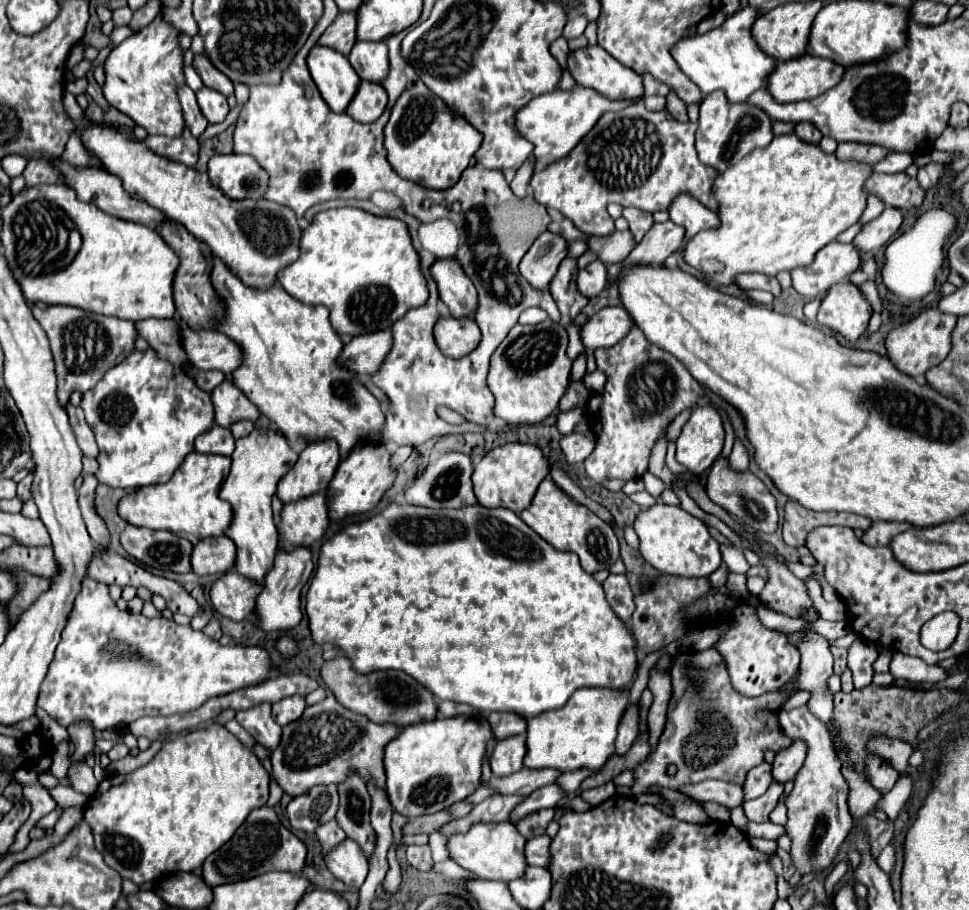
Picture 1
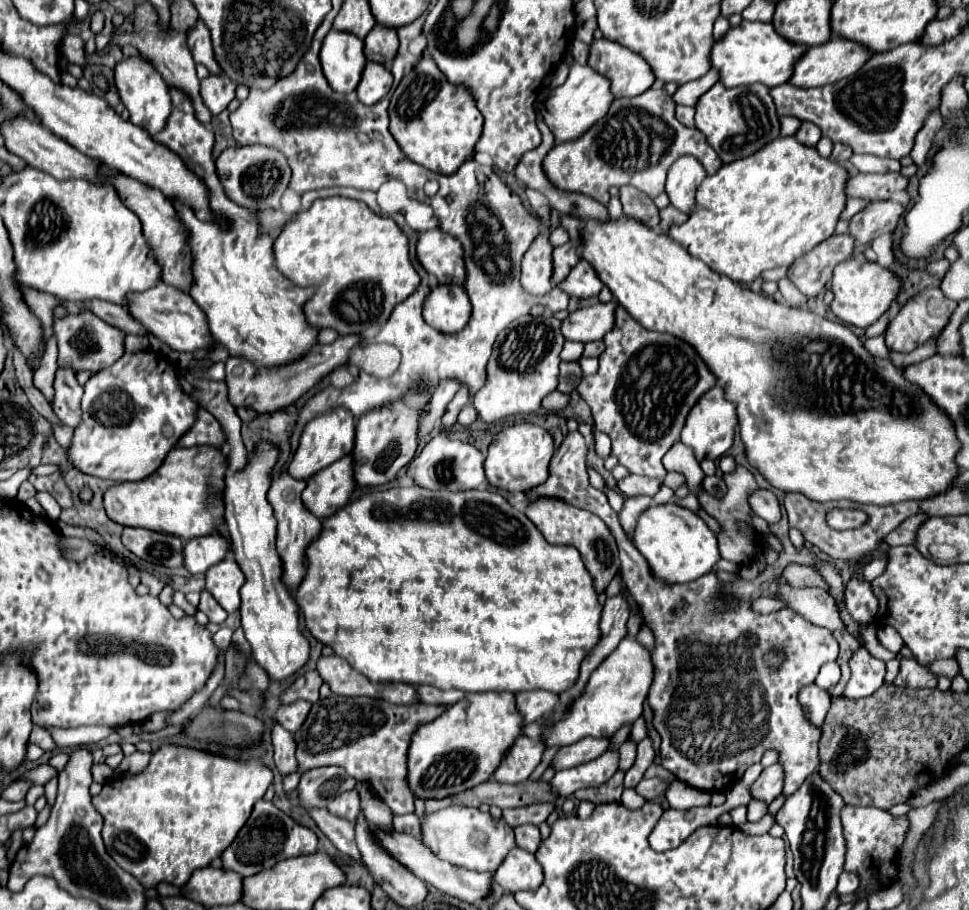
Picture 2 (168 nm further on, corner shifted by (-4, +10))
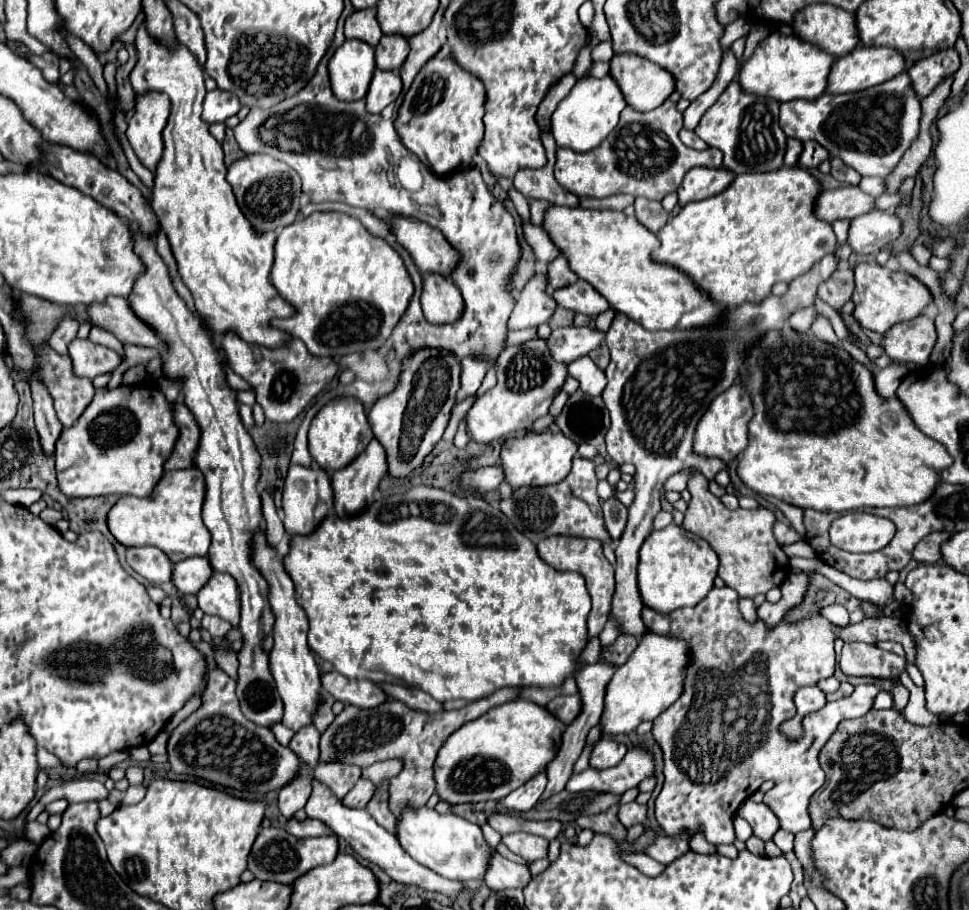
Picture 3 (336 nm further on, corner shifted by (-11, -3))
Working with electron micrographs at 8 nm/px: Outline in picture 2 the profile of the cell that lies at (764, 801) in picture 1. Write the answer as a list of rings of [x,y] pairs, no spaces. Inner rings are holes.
[[[759,800],[749,802],[749,806],[747,806],[747,820],[749,822],[759,822],[765,814],[767,814],[767,804],[763,804]]]

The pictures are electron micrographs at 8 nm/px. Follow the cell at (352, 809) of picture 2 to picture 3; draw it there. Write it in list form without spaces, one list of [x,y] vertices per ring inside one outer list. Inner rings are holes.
[[[360,779],[354,785],[354,789],[342,799],[342,803],[346,803],[346,807],[350,807],[350,809],[366,809],[368,801],[372,799],[372,789],[374,789],[374,785],[370,781]]]

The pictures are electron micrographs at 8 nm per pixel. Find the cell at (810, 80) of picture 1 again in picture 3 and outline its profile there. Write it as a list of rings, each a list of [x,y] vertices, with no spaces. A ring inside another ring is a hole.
[[[858,45],[854,51],[850,51],[848,55],[836,59],[832,63],[830,69],[830,77],[828,77],[828,85],[826,85],[826,95],[838,95],[838,93],[854,93],[854,91],[862,91],[868,87],[874,87],[878,83],[884,83],[886,79],[892,79],[894,75],[898,75],[898,71],[904,71],[906,63],[902,59],[902,55],[894,49],[888,47],[864,47]]]

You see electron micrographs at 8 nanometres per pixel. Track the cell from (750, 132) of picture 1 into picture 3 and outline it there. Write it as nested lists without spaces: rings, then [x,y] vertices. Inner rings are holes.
[[[736,79],[726,87],[720,99],[702,115],[700,127],[694,131],[708,147],[716,147],[724,153],[724,167],[732,173],[756,173],[774,171],[782,167],[786,151],[786,135],[778,123],[778,101],[768,101],[758,95],[742,93],[736,87]],[[762,103],[762,107],[756,107]]]

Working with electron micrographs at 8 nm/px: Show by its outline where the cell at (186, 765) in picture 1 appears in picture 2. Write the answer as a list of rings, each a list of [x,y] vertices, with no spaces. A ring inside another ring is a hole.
[[[163,746],[151,756],[149,766],[135,778],[113,778],[93,798],[95,810],[105,818],[103,842],[109,856],[145,888],[155,888],[161,882],[185,886],[197,868],[207,868],[235,840],[251,816],[253,804],[263,798],[273,782],[273,772],[261,762],[233,762],[199,750]]]

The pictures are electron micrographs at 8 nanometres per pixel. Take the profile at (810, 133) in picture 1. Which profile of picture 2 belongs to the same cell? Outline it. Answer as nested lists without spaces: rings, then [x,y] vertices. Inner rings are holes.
[[[803,122],[801,128],[797,130],[795,138],[797,138],[801,144],[805,144],[805,146],[815,146],[815,144],[819,142],[819,138],[821,138],[821,132],[817,130],[815,124],[811,124],[811,122]]]

